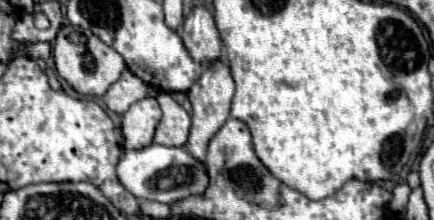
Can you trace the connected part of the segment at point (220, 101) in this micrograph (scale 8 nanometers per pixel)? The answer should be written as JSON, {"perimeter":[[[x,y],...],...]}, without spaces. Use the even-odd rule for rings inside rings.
{"perimeter":[[[221,60],[211,62],[203,70],[201,78],[187,92],[187,96],[189,96],[191,104],[193,104],[193,126],[191,126],[191,134],[189,134],[189,140],[187,140],[185,146],[187,146],[187,150],[191,150],[191,154],[195,154],[195,158],[205,160],[207,142],[213,138],[213,134],[219,130],[219,126],[223,126],[223,122],[229,118],[233,92],[235,92],[235,82],[233,82],[231,70]]]}

